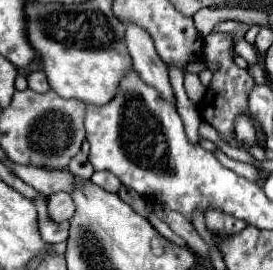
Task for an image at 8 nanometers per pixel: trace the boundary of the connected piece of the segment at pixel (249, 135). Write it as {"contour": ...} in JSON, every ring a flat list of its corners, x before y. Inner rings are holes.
{"contour":[[240,115,240,117,236,119,236,139,238,139,240,143,246,143,246,145,254,145,254,143,256,143,254,123,252,123,248,117,244,117,244,115]]}

